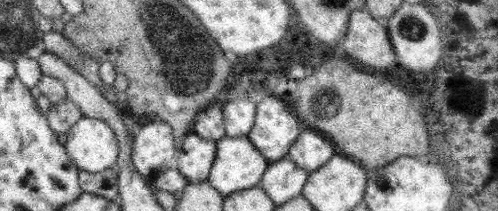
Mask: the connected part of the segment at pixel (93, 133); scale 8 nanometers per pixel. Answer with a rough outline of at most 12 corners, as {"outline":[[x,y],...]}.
{"outline":[[84,116],[66,136],[78,168],[117,165],[121,145],[105,120]]}

